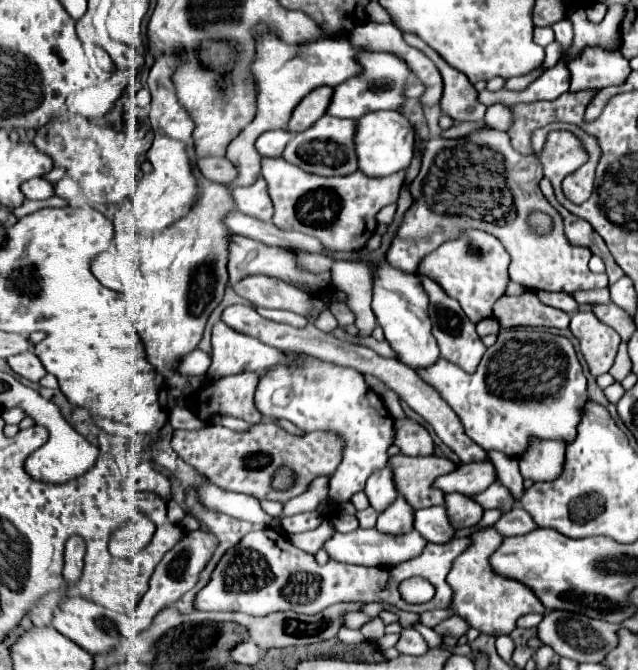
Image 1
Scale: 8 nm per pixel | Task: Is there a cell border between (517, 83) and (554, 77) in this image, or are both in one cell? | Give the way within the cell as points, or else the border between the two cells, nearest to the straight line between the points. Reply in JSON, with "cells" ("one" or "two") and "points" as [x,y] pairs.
{"cells":"two","points":[[504,88],[508,91],[523,91],[524,89],[527,89],[534,81],[536,81],[536,79],[538,79],[540,75],[542,75],[543,70]]}

